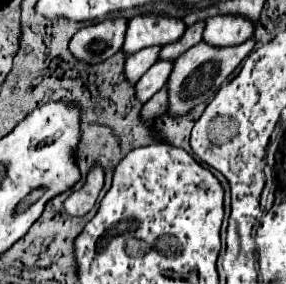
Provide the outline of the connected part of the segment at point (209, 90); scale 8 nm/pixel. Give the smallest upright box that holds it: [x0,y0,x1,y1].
[167,39,255,115]

